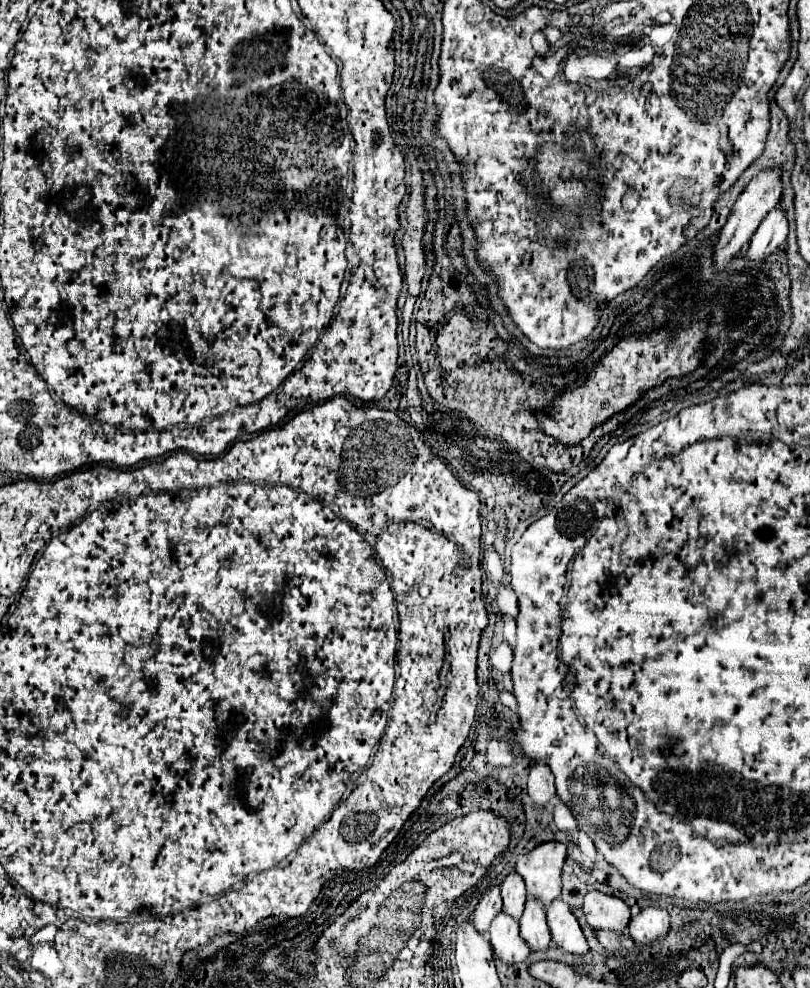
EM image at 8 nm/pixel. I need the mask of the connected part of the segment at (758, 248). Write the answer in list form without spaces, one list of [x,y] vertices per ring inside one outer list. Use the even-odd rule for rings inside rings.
[[[773,209],[765,217],[765,221],[759,225],[757,233],[753,235],[749,249],[747,249],[747,259],[751,263],[765,261],[767,257],[771,257],[777,251],[777,247],[781,247],[785,243],[787,233],[789,233],[789,225],[787,225],[783,211]]]

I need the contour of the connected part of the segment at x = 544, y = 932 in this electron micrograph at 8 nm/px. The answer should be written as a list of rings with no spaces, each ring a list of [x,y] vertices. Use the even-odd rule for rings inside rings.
[[[527,897],[525,903],[525,913],[519,921],[521,927],[521,937],[529,945],[531,951],[545,951],[551,943],[551,933],[545,921],[545,905],[541,901]]]

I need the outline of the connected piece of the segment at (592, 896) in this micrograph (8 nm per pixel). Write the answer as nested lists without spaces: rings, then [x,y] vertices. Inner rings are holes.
[[[589,891],[585,895],[583,913],[593,931],[617,931],[623,933],[629,925],[629,907],[623,899],[609,893]]]

